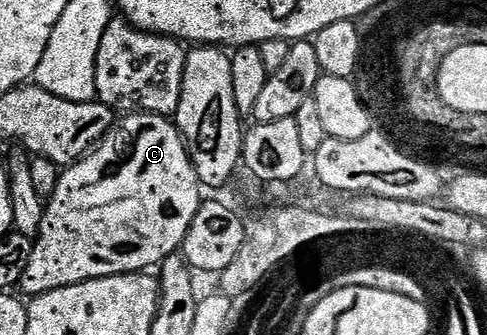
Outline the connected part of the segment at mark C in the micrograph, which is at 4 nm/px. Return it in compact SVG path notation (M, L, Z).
M128 113L120 116L116 120L115 126L105 134L102 141L86 157L82 157L74 165L66 166L60 172L59 182L53 191L53 195L46 198L41 227L39 234L33 238L29 267L25 267L21 289L24 289L27 295L38 295L102 277L116 277L122 273L141 273L150 270L152 267L162 265L165 258L180 252L185 235L202 205L203 195L201 192L203 192L203 186L199 181L197 171L193 167L191 157L187 154L187 144L183 142L183 137L179 133L179 128L175 126L174 120L156 113Z

